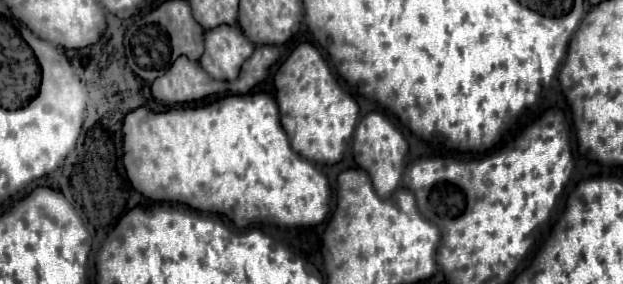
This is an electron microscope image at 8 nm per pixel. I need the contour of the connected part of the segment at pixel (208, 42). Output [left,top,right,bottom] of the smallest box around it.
[199,26,255,82]

